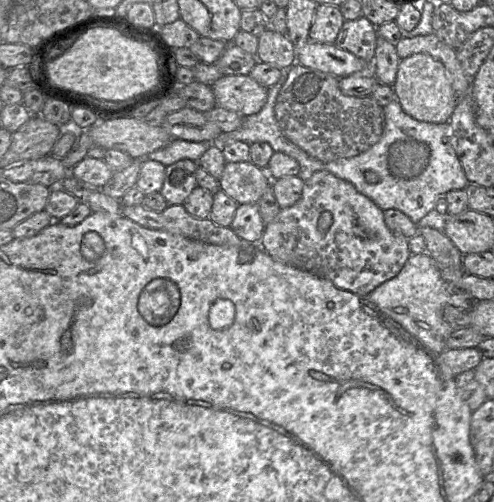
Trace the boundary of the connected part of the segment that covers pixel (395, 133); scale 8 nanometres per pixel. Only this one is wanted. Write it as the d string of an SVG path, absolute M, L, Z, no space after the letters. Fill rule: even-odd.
M393 100L384 107L384 115L385 125L380 140L357 156L331 162L322 162L298 150L289 151L288 156L299 163L299 176L304 180L317 171L331 172L352 183L383 211L399 210L418 225L423 217L435 209L439 197L445 197L451 190L464 190L469 181L454 150L449 122L416 120L404 112L398 100ZM367 170L378 174L378 183L369 184L365 180L364 173Z

